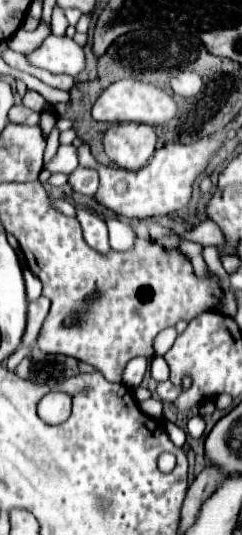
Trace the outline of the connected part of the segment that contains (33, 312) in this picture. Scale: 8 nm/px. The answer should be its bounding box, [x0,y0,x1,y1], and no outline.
[22,295,50,345]

